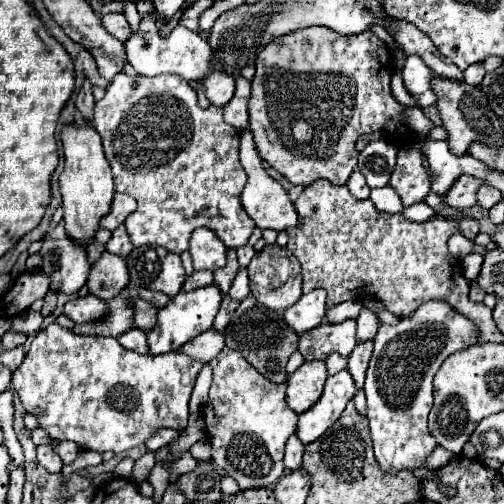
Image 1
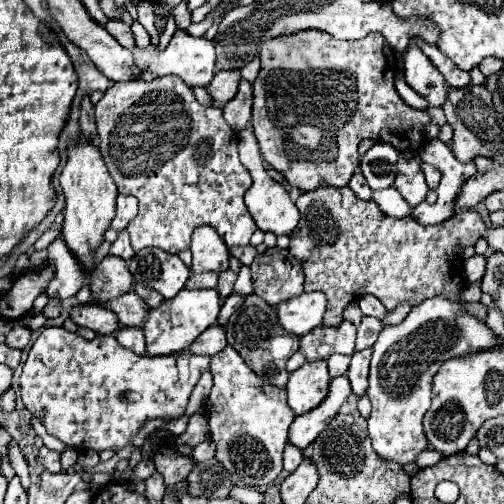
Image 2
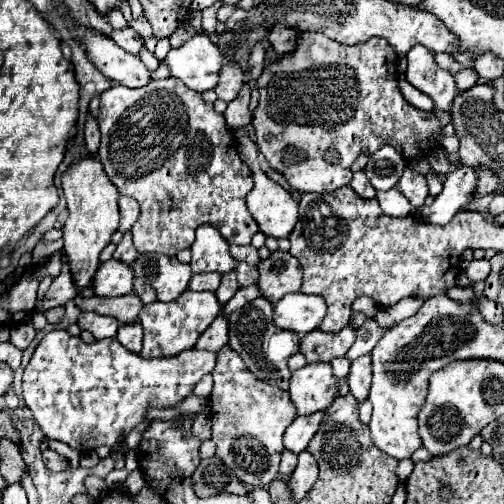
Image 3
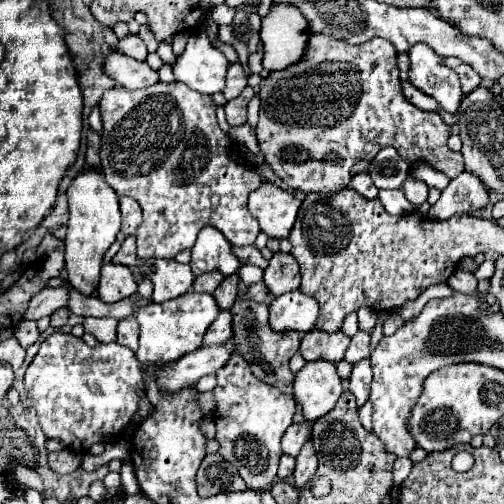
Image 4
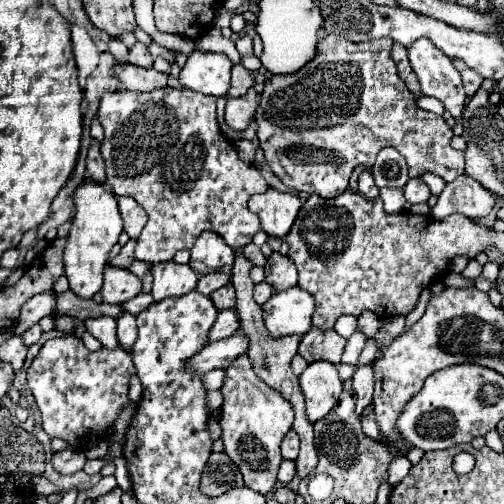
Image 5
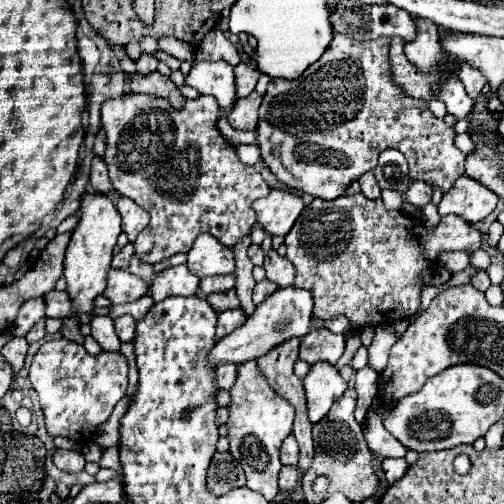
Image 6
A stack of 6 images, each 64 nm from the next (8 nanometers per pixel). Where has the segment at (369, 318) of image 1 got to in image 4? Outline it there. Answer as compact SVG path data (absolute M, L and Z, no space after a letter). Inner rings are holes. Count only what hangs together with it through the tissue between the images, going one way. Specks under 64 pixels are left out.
M364 330L356 332L352 337L344 358L346 358L350 364L356 364L358 360L368 358L368 356L370 356L370 338L372 338L370 332L364 332Z

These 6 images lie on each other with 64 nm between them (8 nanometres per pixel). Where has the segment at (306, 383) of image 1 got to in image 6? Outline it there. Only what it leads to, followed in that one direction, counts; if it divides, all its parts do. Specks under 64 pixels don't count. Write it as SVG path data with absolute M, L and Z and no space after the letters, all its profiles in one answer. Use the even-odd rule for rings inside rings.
M316 362L310 366L304 382L306 400L308 400L308 418L310 422L322 420L332 404L344 394L346 382L338 374L338 370L328 362Z

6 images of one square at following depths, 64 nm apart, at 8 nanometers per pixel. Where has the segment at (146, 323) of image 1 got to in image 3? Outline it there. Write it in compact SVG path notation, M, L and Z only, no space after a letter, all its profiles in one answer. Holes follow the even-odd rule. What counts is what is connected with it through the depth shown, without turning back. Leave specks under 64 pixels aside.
M80 294L76 296L76 306L80 310L92 310L92 312L100 312L106 316L114 316L116 320L120 320L120 324L132 324L138 322L138 314L140 308L144 306L136 294L128 294L128 296L118 296L118 298L100 298L100 296L92 296L92 298L82 298Z

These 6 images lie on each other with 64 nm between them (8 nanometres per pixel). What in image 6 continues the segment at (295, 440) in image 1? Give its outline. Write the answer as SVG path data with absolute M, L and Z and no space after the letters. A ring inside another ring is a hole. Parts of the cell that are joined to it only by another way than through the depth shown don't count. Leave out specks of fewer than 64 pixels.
M282 466L280 470L280 490L292 492L298 484L298 468L296 466Z

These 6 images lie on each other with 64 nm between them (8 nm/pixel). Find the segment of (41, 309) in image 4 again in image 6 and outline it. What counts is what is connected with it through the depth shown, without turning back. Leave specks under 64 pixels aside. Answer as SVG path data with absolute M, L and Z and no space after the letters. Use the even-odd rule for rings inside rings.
M32 298L32 300L26 300L14 320L14 330L12 334L14 336L26 336L26 332L36 324L44 320L44 298Z

